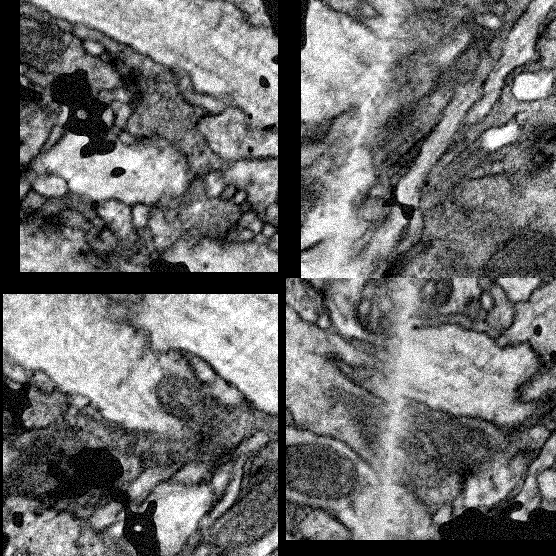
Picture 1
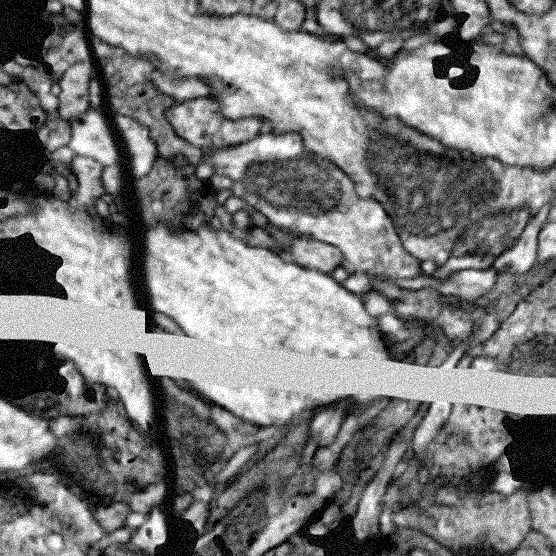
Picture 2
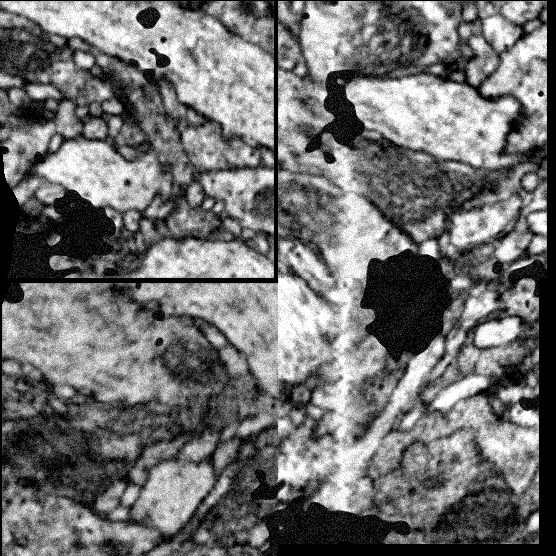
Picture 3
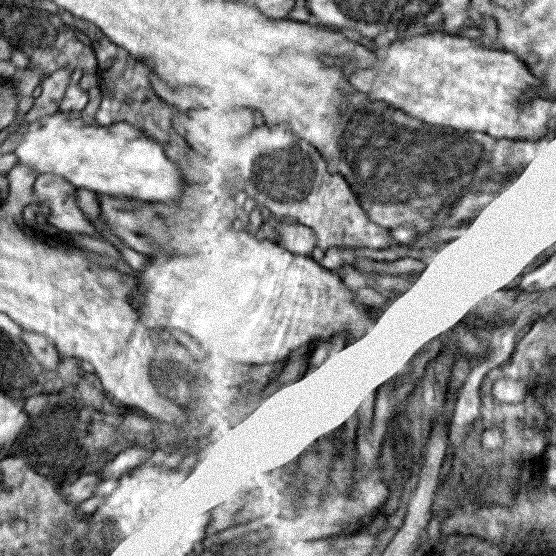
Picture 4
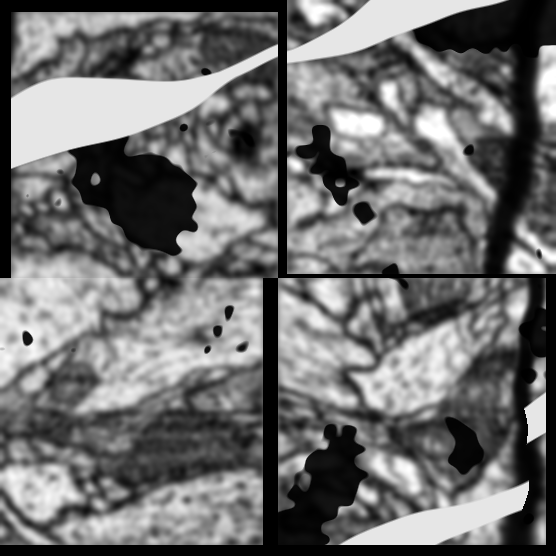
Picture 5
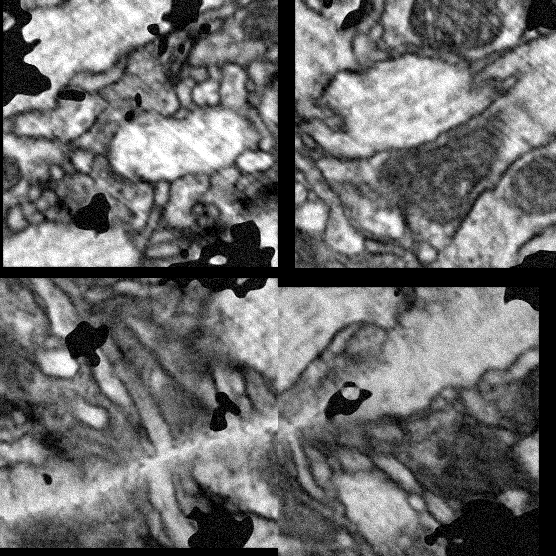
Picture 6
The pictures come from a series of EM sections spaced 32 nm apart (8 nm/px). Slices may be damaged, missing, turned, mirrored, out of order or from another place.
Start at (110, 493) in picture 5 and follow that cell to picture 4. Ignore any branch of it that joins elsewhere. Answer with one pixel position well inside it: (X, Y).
(82, 490)

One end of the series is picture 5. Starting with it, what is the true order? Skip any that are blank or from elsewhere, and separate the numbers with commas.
5, 3, 1, 6, 4, 2

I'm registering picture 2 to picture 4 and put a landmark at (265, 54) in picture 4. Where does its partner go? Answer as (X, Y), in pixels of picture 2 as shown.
(280, 66)

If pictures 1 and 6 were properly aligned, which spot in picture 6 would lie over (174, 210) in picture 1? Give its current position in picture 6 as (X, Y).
(125, 187)

